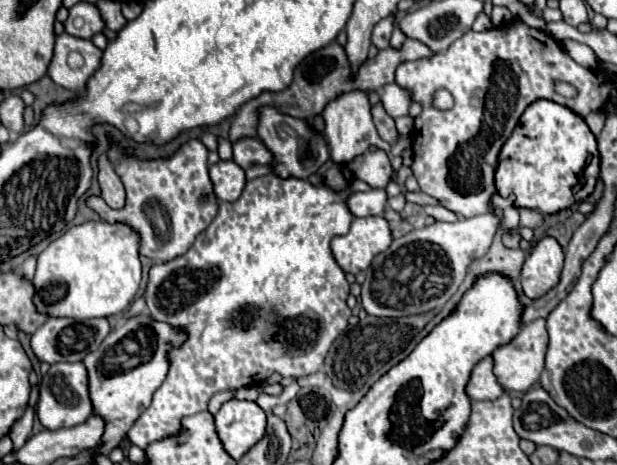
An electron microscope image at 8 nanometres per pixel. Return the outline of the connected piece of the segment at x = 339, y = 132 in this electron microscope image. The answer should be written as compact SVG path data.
M352 89L346 93L340 93L336 99L332 99L324 111L324 121L326 121L326 139L328 139L328 147L330 147L330 157L336 163L346 163L352 161L354 157L362 155L368 151L370 145L376 145L387 153L391 150L389 143L384 143L378 137L378 131L372 123L372 115L370 115L370 101L368 101L368 93L362 89Z

